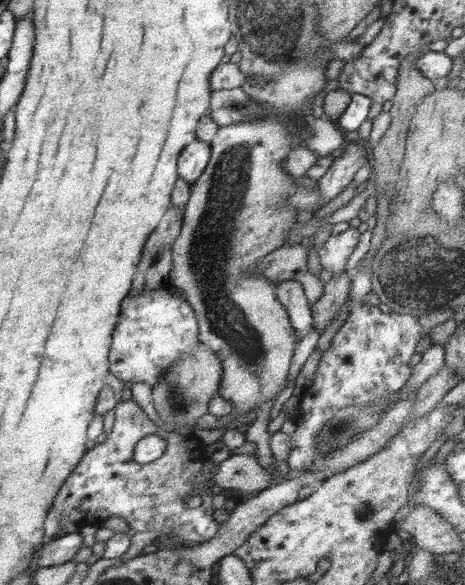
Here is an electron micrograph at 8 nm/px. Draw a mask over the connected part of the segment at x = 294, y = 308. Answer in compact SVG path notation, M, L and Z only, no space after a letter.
M296 280L283 281L278 285L277 299L286 307L292 328L302 338L313 331L313 312L302 283Z

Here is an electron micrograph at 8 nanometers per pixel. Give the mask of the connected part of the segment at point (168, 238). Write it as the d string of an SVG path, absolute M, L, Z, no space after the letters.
M168 208L158 228L150 234L142 260L136 268L136 276L132 282L132 292L140 294L155 289L168 282L168 274L172 270L172 246L180 236L184 224L184 209Z

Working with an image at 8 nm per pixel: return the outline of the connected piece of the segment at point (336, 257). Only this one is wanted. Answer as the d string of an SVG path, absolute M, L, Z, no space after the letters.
M350 227L342 234L330 236L326 244L318 251L322 269L332 272L332 275L346 272L346 263L356 249L360 236L359 230L355 227Z

